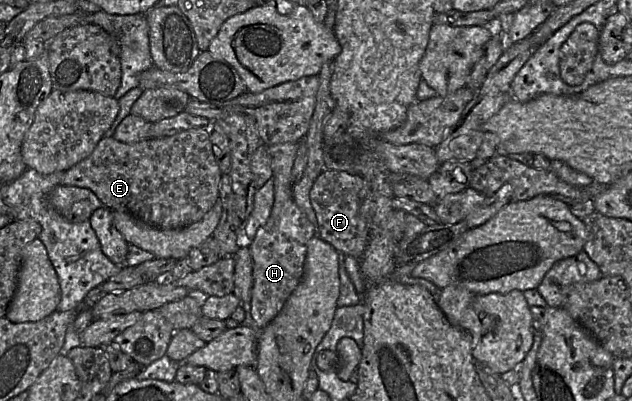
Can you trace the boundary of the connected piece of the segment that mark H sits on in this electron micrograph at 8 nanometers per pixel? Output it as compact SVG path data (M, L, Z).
M283 143L267 147L271 158L274 181L274 204L266 223L248 243L252 257L253 286L251 290L251 317L262 330L281 311L296 289L304 274L308 242L317 234L317 227L310 222L293 198L292 167L298 143Z

